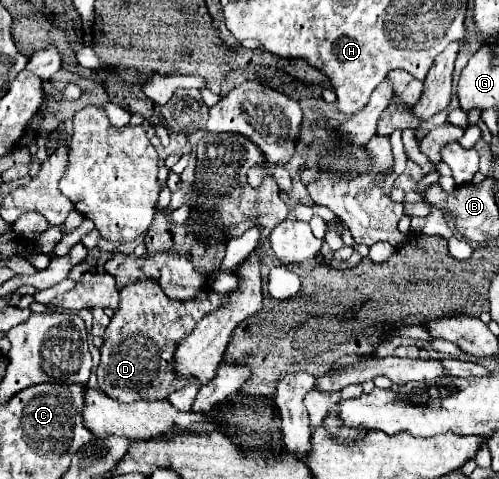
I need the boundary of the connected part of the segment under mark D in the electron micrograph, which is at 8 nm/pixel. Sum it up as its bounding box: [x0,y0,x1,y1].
[96,278,230,402]

